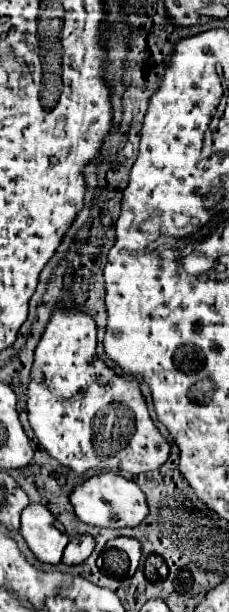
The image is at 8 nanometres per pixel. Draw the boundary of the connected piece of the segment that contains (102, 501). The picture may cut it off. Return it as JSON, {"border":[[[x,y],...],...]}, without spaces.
{"border":[[[101,472],[91,476],[89,480],[77,484],[71,490],[69,502],[73,504],[73,510],[77,518],[81,518],[85,524],[101,526],[101,528],[123,528],[123,526],[137,526],[149,512],[145,496],[141,488],[115,472]]]}

